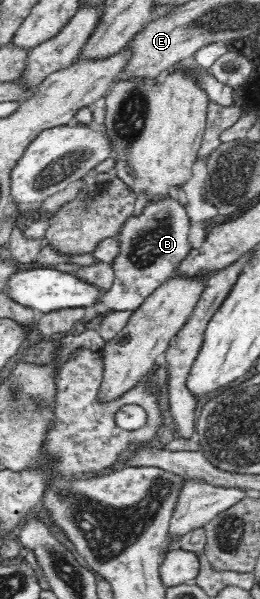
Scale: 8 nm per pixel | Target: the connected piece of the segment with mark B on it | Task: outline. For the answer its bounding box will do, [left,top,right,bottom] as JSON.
[99,195,193,311]

